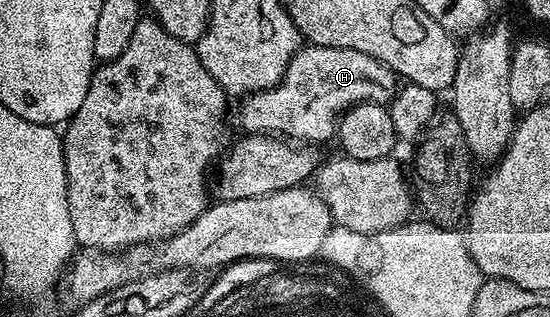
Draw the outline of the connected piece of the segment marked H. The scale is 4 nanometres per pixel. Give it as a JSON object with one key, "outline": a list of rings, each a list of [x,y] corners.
{"outline":[[[305,44],[290,59],[284,77],[272,89],[261,93],[249,93],[239,102],[240,125],[248,135],[283,135],[296,143],[320,143],[333,140],[338,129],[338,118],[345,109],[372,101],[387,106],[398,88],[396,72],[362,51],[350,51],[346,47],[322,47]]]}

